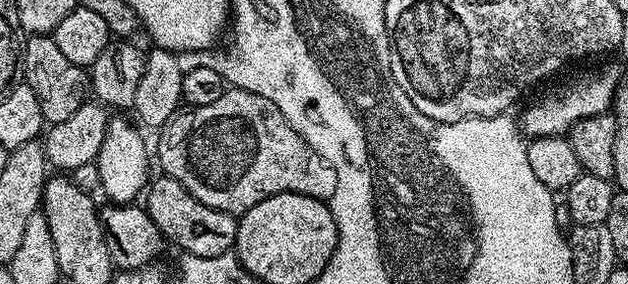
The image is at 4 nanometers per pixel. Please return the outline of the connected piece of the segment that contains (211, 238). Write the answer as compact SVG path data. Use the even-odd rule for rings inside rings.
M164 174L154 175L144 193L143 207L162 237L181 248L182 253L190 252L199 258L215 258L215 254L234 251L238 217L199 202L199 198L195 198L195 194L191 194L183 182L175 182L175 178Z

